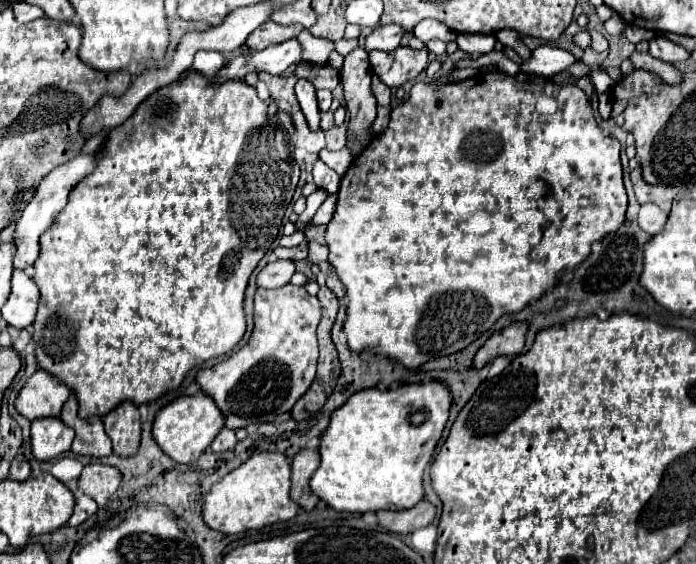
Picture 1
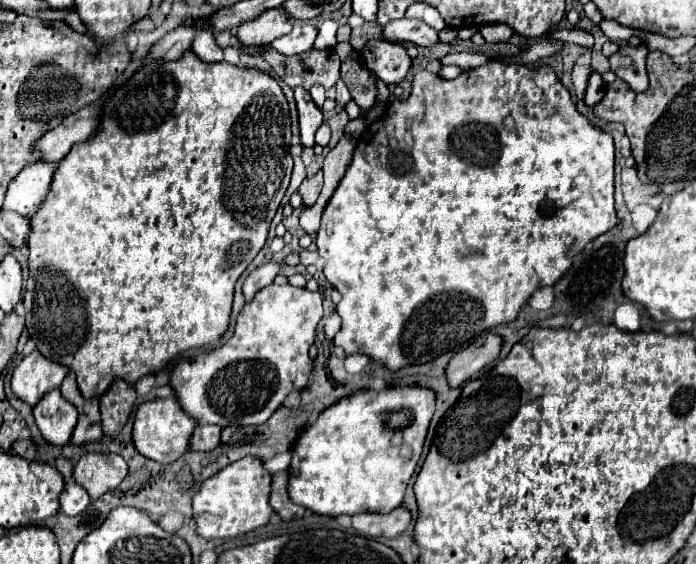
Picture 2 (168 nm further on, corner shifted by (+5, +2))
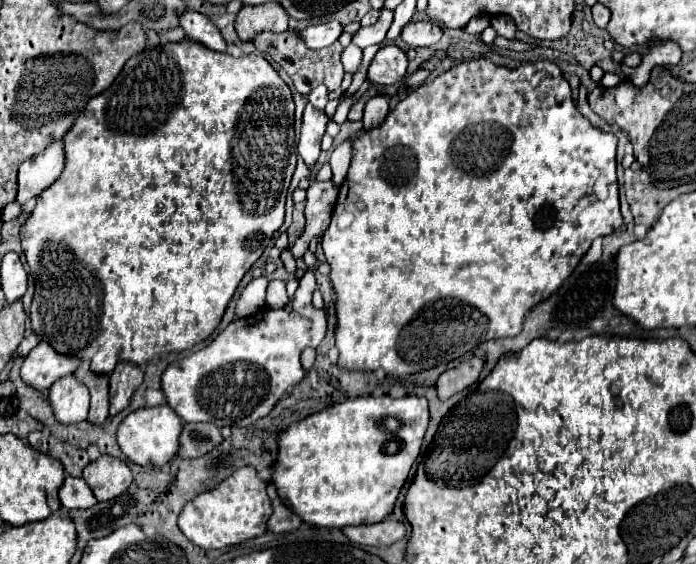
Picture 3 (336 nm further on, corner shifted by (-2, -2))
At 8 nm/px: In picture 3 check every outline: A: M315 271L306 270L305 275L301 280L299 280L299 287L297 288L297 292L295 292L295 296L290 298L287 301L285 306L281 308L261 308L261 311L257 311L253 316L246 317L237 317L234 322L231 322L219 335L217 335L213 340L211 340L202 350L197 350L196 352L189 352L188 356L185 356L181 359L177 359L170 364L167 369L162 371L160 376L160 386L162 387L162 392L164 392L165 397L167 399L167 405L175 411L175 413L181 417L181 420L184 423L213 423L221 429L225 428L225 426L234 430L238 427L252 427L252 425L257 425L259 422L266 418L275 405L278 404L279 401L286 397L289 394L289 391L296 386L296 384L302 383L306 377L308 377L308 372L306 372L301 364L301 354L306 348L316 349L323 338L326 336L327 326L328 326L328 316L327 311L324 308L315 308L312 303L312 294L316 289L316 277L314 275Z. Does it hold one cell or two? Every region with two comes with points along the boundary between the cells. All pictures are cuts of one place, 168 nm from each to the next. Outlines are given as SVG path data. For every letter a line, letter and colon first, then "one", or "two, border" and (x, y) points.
A: one

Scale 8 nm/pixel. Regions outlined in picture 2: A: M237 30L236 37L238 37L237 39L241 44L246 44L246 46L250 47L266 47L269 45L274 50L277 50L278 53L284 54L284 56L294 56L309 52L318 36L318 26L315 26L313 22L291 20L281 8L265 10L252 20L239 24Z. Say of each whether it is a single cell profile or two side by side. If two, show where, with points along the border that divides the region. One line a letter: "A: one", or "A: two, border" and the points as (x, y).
A: two, border (294, 21), (288, 32), (280, 35), (268, 44)

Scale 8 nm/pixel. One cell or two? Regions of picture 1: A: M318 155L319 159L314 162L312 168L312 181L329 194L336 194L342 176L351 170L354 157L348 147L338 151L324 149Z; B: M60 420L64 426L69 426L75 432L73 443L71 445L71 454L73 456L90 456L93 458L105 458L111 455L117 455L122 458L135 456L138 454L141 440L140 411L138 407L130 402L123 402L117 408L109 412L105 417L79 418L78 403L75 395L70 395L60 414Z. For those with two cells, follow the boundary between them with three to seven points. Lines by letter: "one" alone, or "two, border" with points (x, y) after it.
A: two, border (319, 159), (330, 167), (341, 177)
B: two, border (102, 417), (103, 429), (110, 440), (114, 454)

